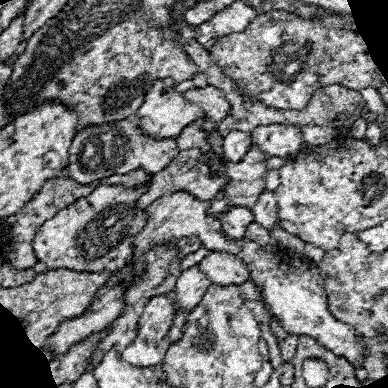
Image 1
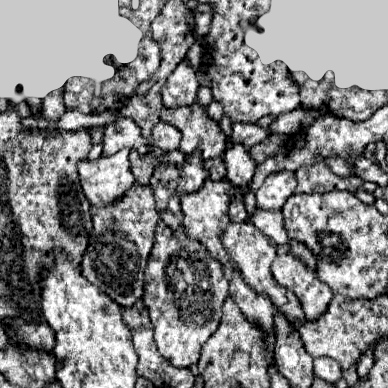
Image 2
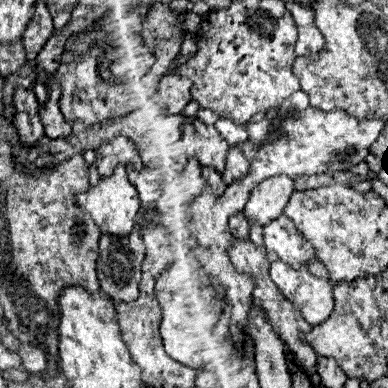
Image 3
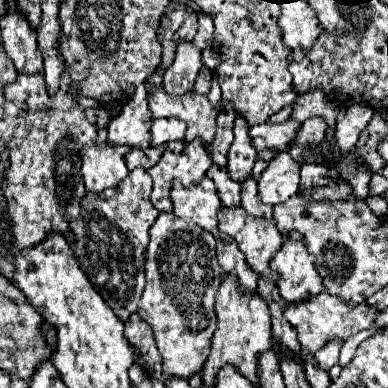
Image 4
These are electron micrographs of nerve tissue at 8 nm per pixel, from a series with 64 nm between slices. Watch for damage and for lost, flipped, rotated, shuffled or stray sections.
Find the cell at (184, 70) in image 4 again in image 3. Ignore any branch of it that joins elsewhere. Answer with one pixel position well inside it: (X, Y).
(174, 94)

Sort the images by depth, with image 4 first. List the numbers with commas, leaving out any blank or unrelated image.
4, 2, 1, 3

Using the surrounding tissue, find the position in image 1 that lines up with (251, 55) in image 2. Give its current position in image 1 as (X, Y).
(344, 189)

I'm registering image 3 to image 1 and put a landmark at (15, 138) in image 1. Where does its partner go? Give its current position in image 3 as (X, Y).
(71, 340)

